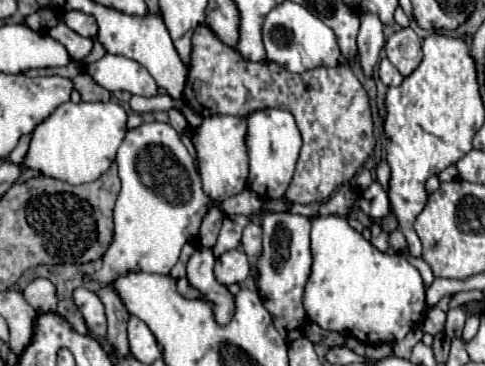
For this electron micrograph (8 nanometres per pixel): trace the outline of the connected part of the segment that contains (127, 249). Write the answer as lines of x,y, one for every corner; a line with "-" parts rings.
142,122
138,128
128,130
124,142
116,154
118,176
122,180
122,190
118,194
114,206
114,240
104,254
104,266
100,272
92,276
84,276
84,282
96,280
104,286
112,286
120,276
128,272
152,272
152,274
168,274
172,266
178,262
180,248
196,240
198,228
206,212
214,206
214,202
202,192
200,174
194,166
194,158
186,150
180,140
180,134
164,122

